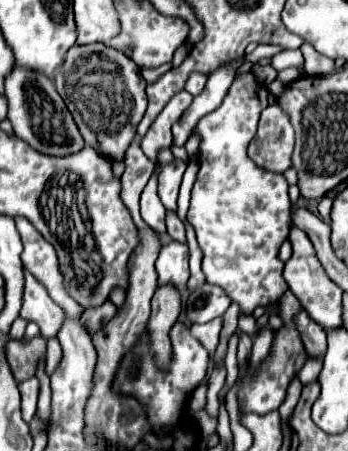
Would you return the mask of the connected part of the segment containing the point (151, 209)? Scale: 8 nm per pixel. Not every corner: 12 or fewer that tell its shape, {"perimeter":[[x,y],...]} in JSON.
{"perimeter":[[161,164],[141,194],[141,216],[165,232],[165,212],[157,194]]}

